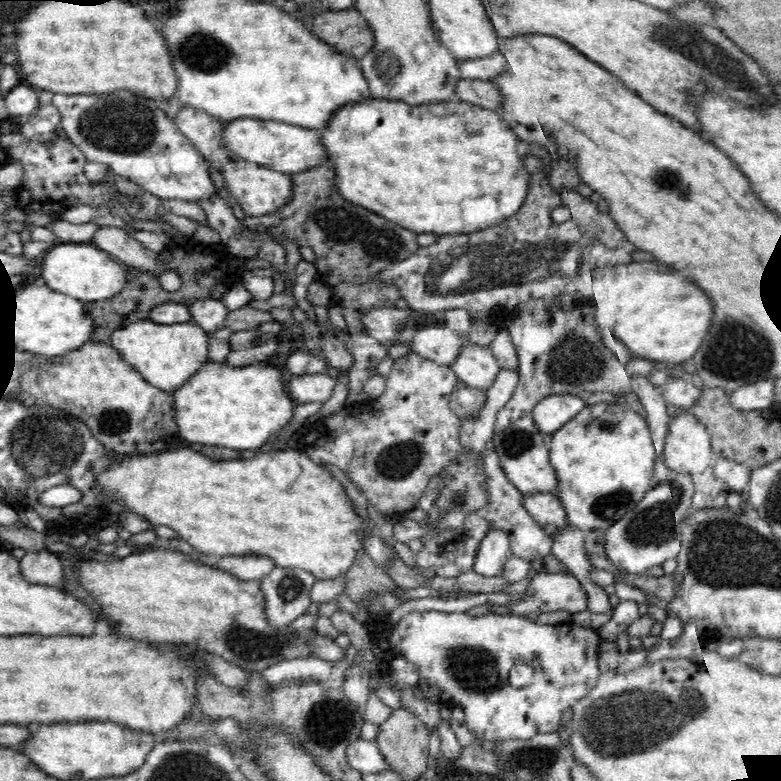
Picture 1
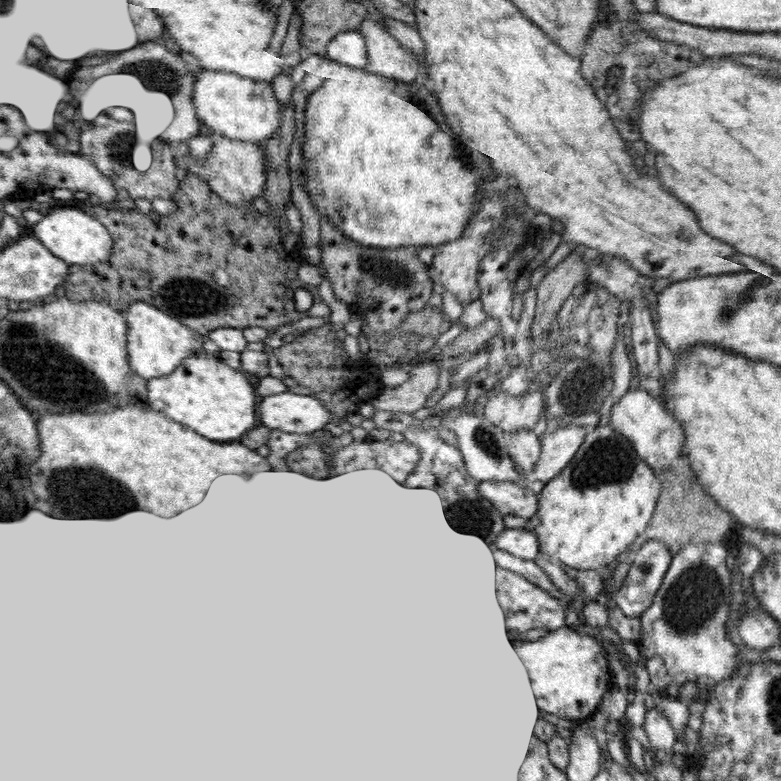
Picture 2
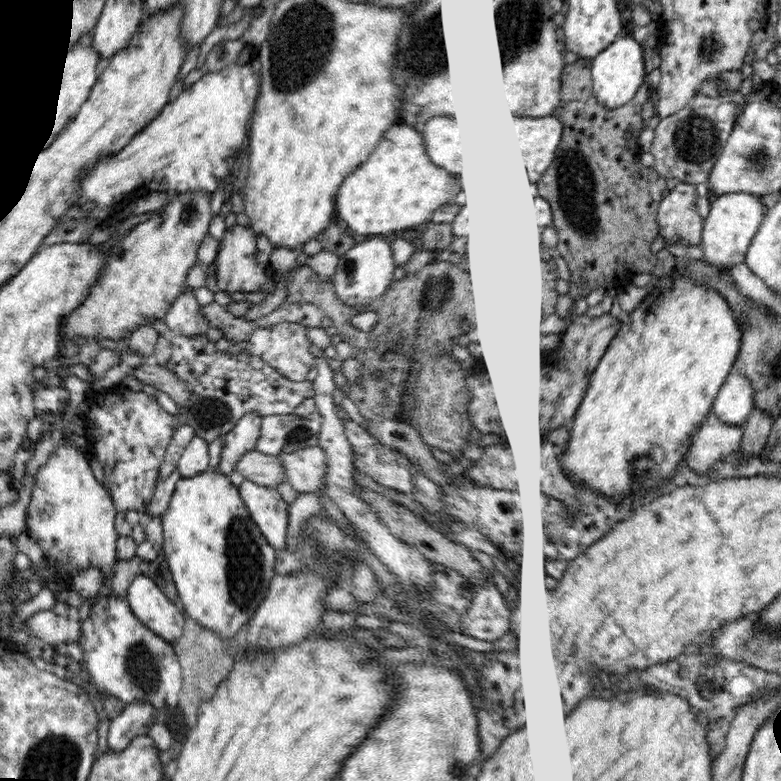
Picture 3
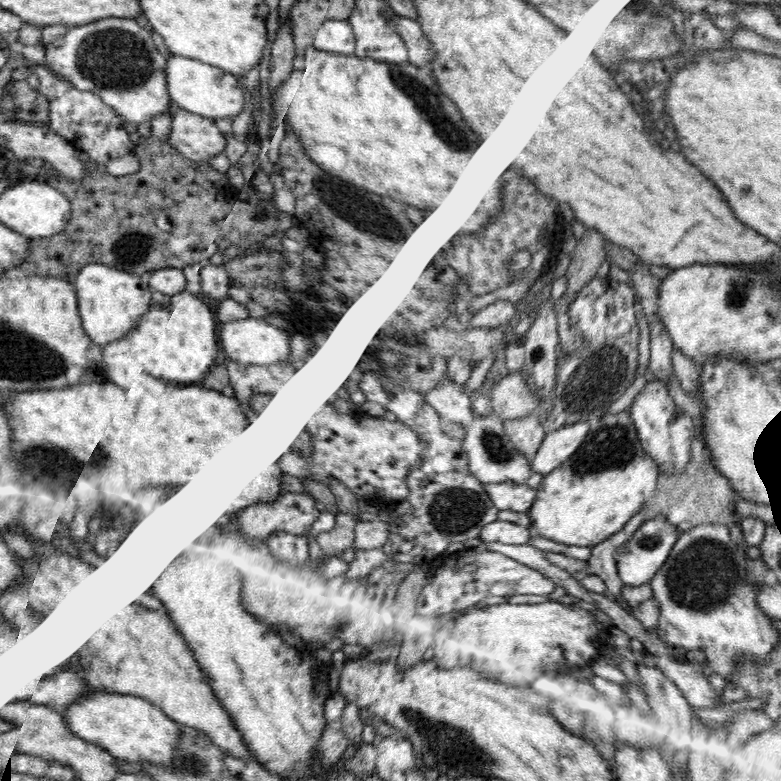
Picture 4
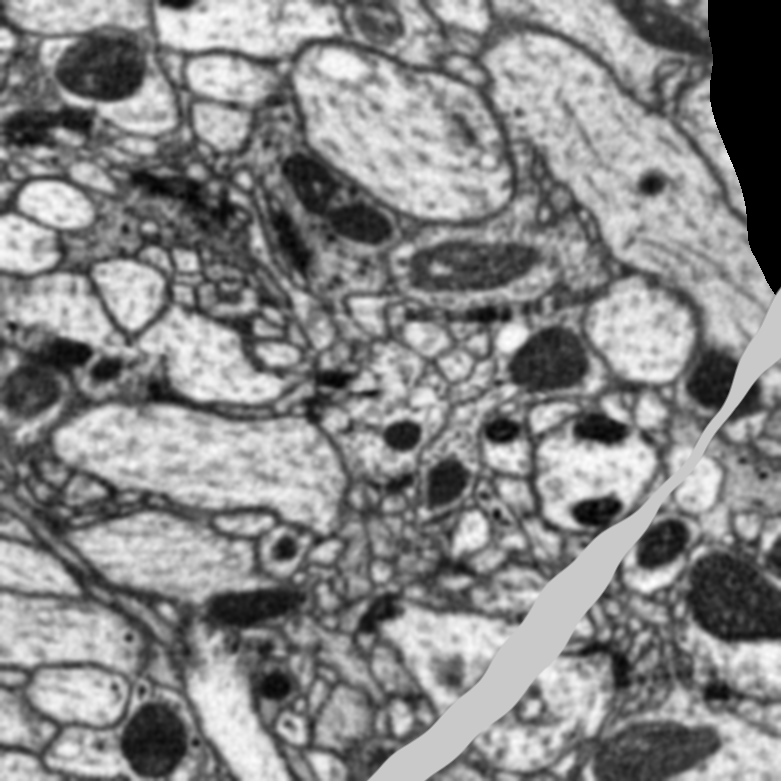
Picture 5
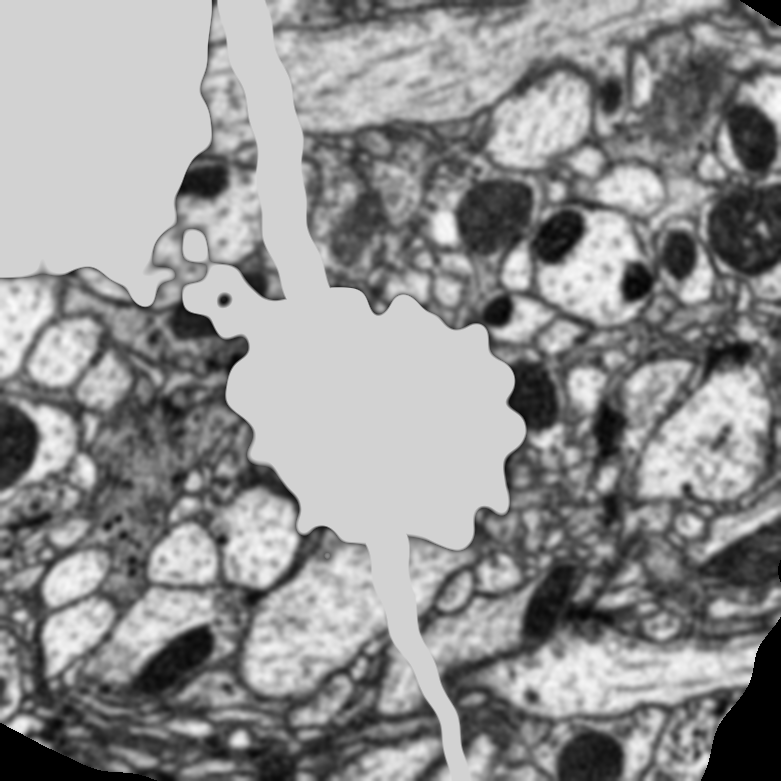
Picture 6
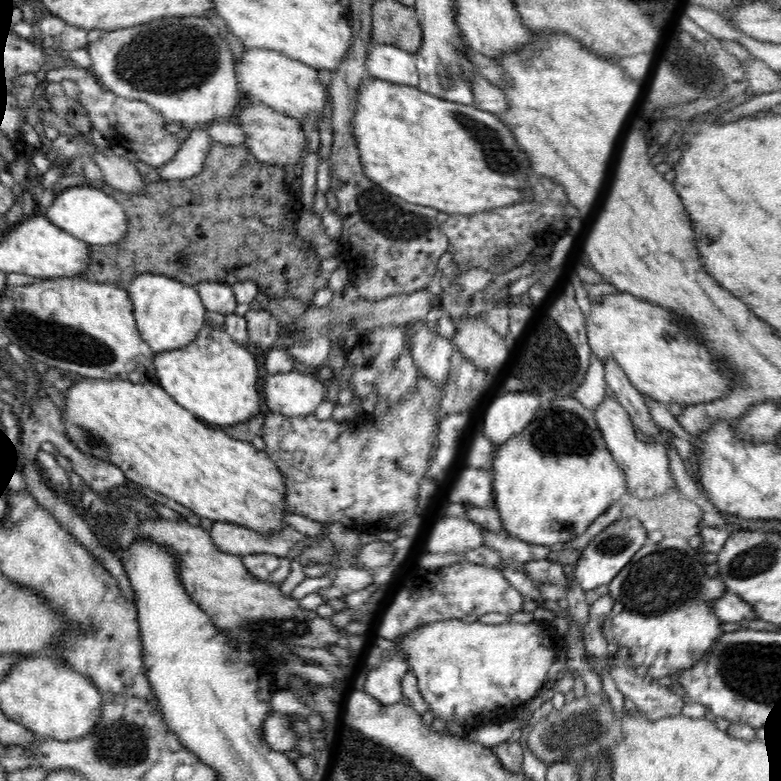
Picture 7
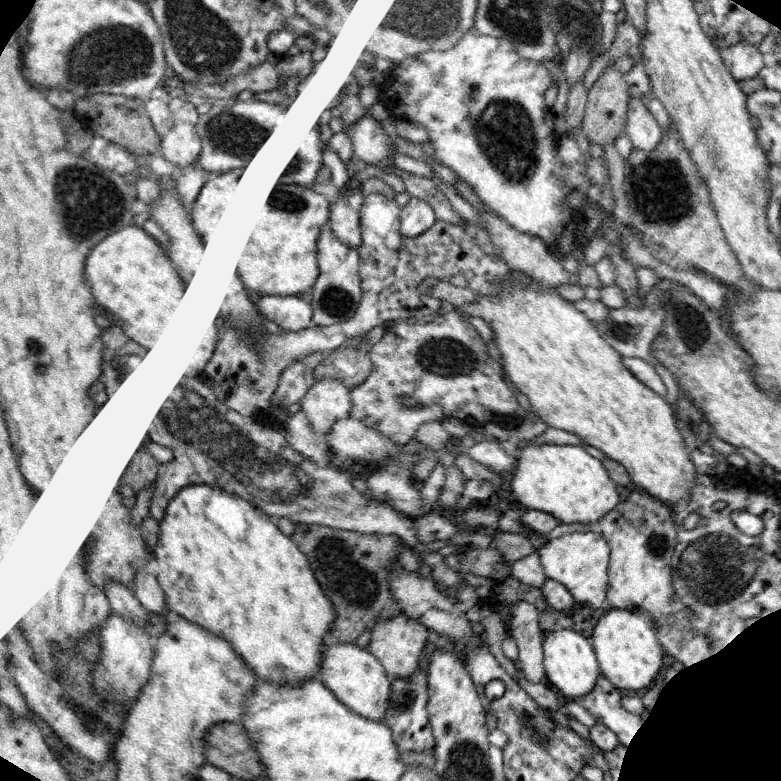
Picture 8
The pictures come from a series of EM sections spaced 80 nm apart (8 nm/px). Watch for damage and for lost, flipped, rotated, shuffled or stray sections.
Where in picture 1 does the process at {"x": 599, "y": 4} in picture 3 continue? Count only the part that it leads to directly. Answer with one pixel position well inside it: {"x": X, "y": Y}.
{"x": 37, "y": 319}

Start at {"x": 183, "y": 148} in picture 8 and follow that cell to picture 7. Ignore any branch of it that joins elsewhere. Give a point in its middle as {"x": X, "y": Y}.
{"x": 645, "y": 465}

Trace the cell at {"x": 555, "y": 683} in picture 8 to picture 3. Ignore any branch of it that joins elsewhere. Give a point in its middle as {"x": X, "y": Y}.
{"x": 617, "y": 74}

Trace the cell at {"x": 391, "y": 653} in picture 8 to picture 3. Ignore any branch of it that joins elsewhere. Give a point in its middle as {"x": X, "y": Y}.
{"x": 677, "y": 218}

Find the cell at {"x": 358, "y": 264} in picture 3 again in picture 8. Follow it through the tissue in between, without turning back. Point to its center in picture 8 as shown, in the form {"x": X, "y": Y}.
{"x": 490, "y": 454}

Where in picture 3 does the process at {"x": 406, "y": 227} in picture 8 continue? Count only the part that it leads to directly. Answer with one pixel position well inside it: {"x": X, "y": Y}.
{"x": 195, "y": 458}

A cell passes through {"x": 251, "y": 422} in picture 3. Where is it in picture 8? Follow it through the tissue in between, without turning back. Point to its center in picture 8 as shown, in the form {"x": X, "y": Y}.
{"x": 343, "y": 220}

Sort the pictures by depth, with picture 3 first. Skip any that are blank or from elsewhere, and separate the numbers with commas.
3, 2, 4, 7, 6, 5, 1, 8

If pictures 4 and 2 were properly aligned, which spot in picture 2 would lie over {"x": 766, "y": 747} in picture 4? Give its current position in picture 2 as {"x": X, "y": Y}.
{"x": 747, "y": 779}

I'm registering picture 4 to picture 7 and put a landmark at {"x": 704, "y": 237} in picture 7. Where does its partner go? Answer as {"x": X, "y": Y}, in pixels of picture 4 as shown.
{"x": 740, "y": 191}

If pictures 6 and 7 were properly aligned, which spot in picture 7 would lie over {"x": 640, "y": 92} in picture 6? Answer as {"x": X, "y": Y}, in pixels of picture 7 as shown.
{"x": 741, "y": 441}

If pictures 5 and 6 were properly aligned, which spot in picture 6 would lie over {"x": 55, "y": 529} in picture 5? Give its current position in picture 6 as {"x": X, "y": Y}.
{"x": 354, "y": 725}

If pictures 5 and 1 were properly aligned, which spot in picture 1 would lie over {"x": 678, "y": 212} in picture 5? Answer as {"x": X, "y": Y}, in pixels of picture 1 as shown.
{"x": 697, "y": 209}

